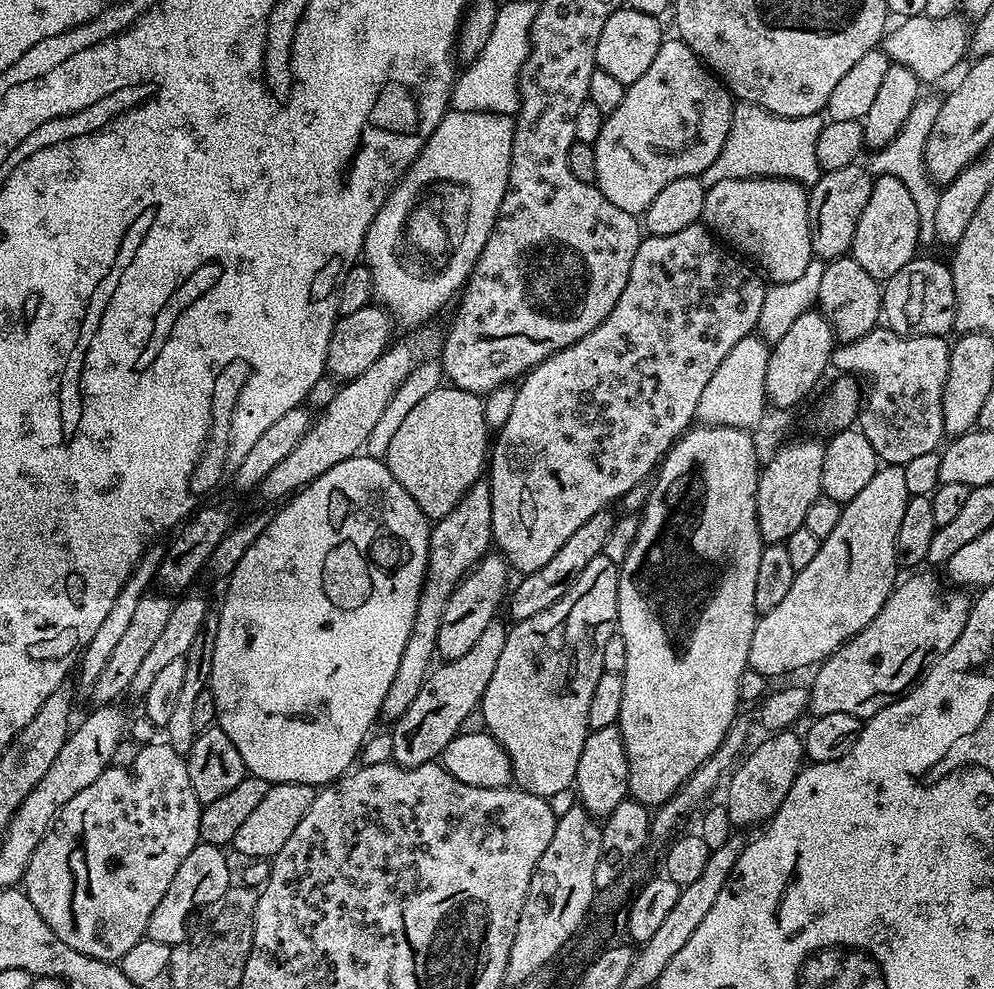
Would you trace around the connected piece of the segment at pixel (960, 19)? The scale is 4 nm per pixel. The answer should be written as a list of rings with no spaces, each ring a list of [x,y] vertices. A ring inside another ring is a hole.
[[[953,14],[946,18],[909,16],[897,24],[900,25],[885,35],[882,51],[891,63],[906,66],[906,70],[914,70],[916,77],[925,85],[950,75],[959,66],[960,59],[969,55],[970,28],[963,15]]]

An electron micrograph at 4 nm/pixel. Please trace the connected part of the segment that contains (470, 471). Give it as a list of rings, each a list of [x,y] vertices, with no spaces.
[[[441,386],[430,390],[430,394],[426,394],[426,398],[406,414],[382,459],[390,474],[394,474],[398,486],[418,502],[418,510],[422,510],[429,521],[435,522],[450,514],[450,510],[454,510],[460,499],[481,479],[489,456],[490,429],[484,413],[484,400],[461,388]]]

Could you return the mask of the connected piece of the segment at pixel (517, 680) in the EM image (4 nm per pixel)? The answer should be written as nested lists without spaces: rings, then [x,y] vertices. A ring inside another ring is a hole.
[[[603,554],[595,556],[586,566],[586,570],[582,570],[576,575],[572,585],[566,590],[566,594],[562,594],[562,598],[558,598],[558,602],[554,602],[554,606],[542,610],[542,614],[534,614],[534,618],[515,621],[508,628],[506,646],[502,650],[502,655],[498,658],[498,666],[494,669],[494,674],[490,677],[490,683],[486,686],[486,694],[482,694],[478,711],[480,717],[484,720],[484,728],[486,731],[501,744],[510,758],[510,762],[512,763],[512,778],[515,787],[523,788],[525,792],[547,798],[558,794],[558,790],[572,788],[576,783],[578,758],[582,758],[582,746],[586,742],[590,731],[588,727],[590,698],[594,695],[594,686],[598,686],[598,678],[605,672],[604,663],[602,662],[602,650],[606,650],[606,642],[614,635],[618,628],[616,615],[618,614],[619,577],[620,570],[617,564],[610,562],[610,558],[606,558]]]

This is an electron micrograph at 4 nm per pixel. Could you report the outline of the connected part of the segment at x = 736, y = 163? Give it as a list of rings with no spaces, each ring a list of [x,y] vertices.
[[[737,103],[730,118],[730,134],[726,134],[726,142],[718,158],[714,158],[698,178],[706,190],[710,186],[718,186],[718,182],[759,176],[780,176],[783,180],[797,180],[805,186],[814,185],[822,175],[817,153],[821,127],[820,116],[786,118],[770,114],[753,104]]]

